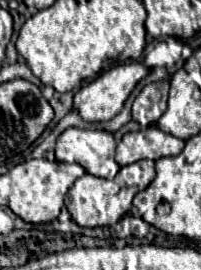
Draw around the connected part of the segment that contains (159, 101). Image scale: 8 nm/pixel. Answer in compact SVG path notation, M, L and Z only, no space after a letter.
M167 79L145 85L133 103L133 121L137 121L141 127L157 123L157 119L167 109L167 93L169 93Z

